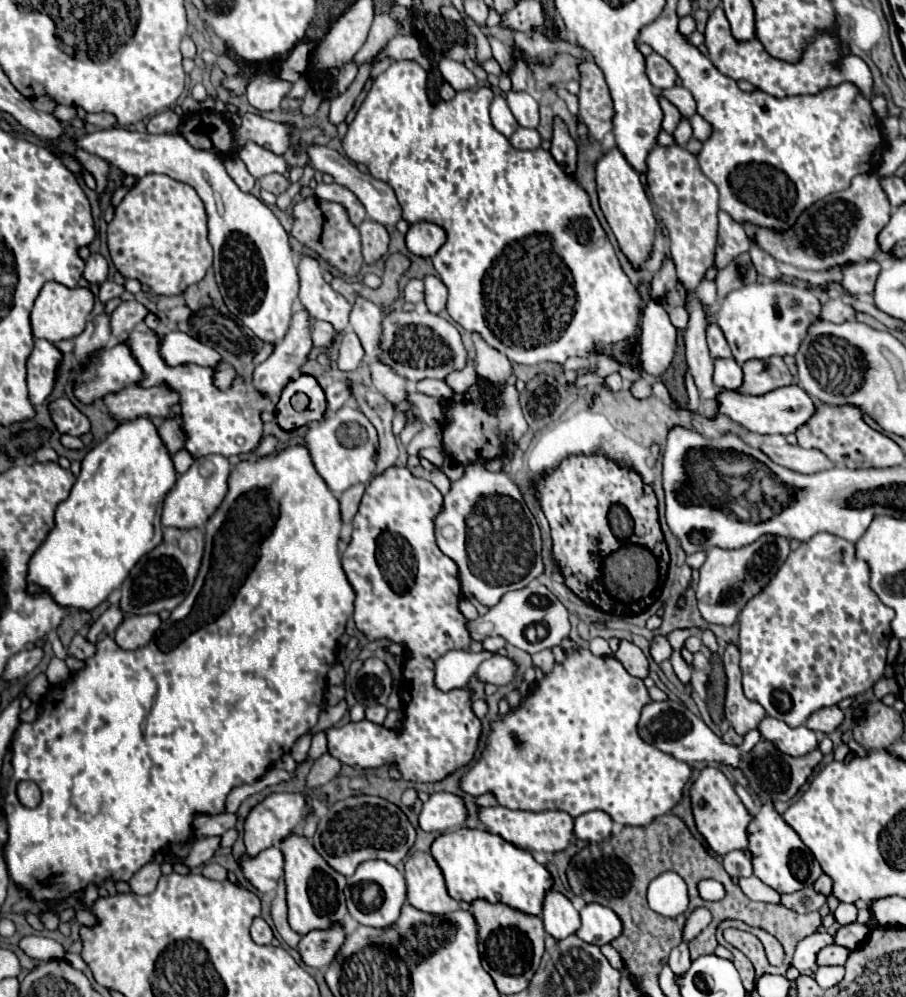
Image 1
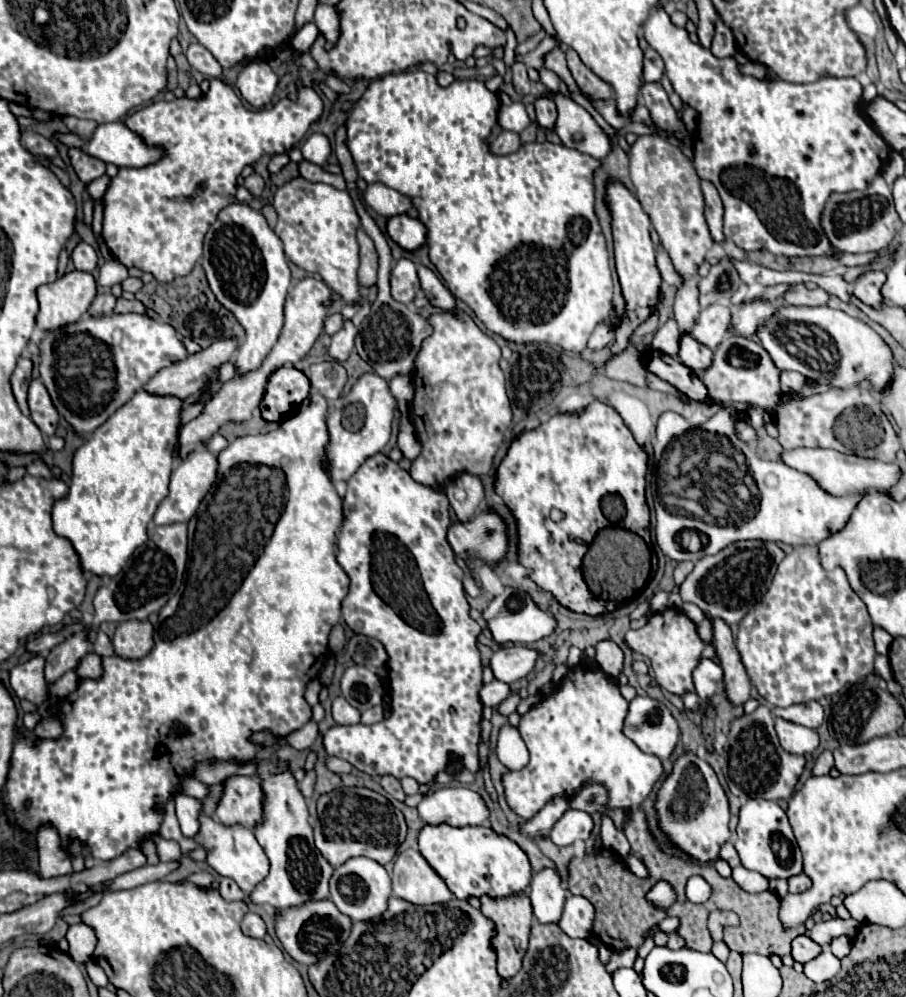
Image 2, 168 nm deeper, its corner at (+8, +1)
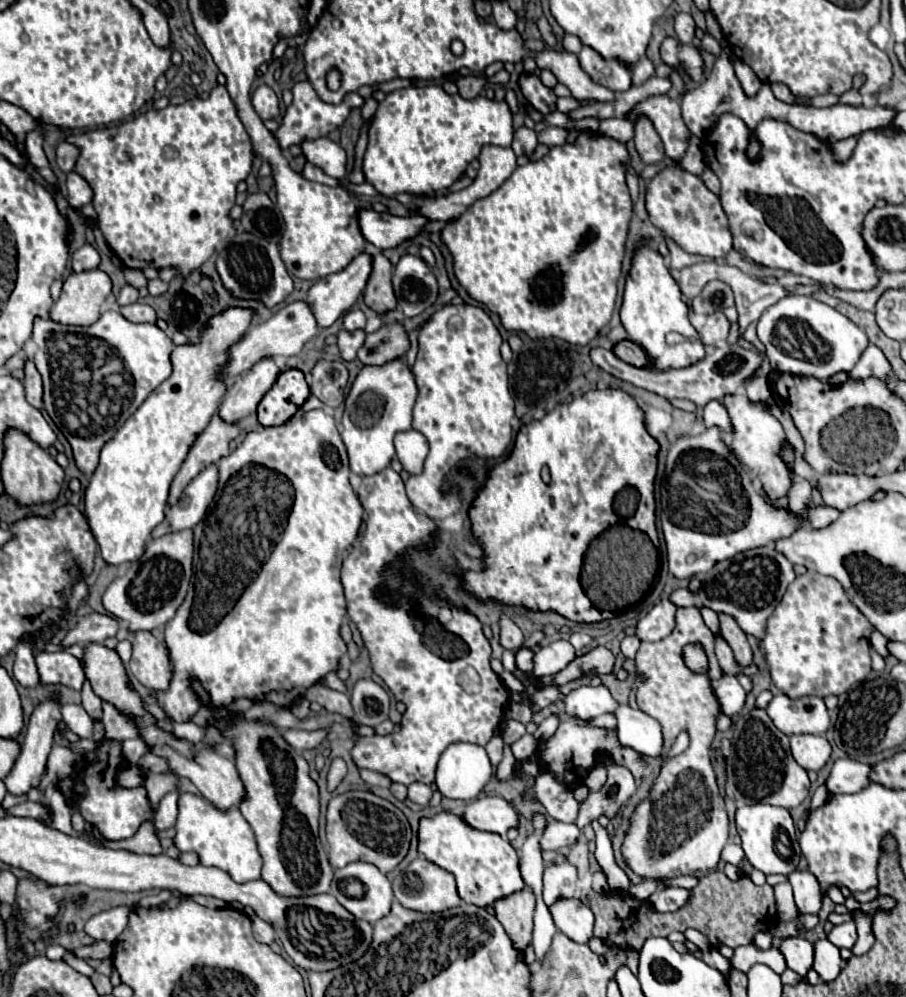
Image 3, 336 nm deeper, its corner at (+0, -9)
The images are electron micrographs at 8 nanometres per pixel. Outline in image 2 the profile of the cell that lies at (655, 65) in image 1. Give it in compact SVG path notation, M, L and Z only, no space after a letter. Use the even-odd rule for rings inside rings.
M654 49L644 51L644 81L660 83L664 77L664 61Z

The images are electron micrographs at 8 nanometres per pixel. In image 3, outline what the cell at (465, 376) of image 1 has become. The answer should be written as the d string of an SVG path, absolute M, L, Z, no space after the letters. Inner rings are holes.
M444 305L436 311L418 335L418 357L412 367L418 385L418 399L412 411L412 429L420 431L428 443L430 453L420 475L410 475L406 481L406 495L420 511L430 519L442 521L460 509L460 499L452 491L444 495L440 491L444 475L468 457L500 457L512 443L512 417L515 416L515 403L511 389L508 389L506 363L500 355L502 337L490 319L490 315L476 305Z

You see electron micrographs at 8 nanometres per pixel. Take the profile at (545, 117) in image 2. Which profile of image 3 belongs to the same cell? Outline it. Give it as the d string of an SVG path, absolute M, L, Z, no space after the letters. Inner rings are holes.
M522 73L520 75L520 91L524 95L524 99L534 107L538 109L540 113L550 113L556 109L556 95L552 93L552 89L548 89L540 77L532 75L532 73Z

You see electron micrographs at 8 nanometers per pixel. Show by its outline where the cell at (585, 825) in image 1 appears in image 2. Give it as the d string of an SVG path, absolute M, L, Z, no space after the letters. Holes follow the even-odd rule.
M570 807L550 831L550 839L556 845L572 845L576 839L586 841L592 835L592 829L594 829L594 821L590 813Z

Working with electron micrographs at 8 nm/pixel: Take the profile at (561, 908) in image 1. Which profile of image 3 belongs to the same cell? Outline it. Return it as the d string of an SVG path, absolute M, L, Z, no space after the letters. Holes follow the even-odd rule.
M568 861L548 865L544 869L544 887L542 887L542 899L546 905L552 905L560 897L574 897L576 891L576 867Z

